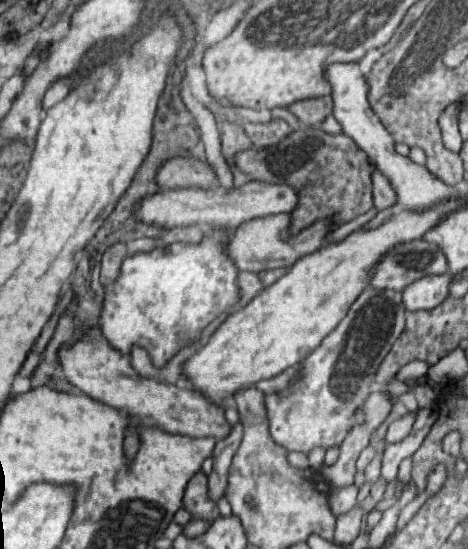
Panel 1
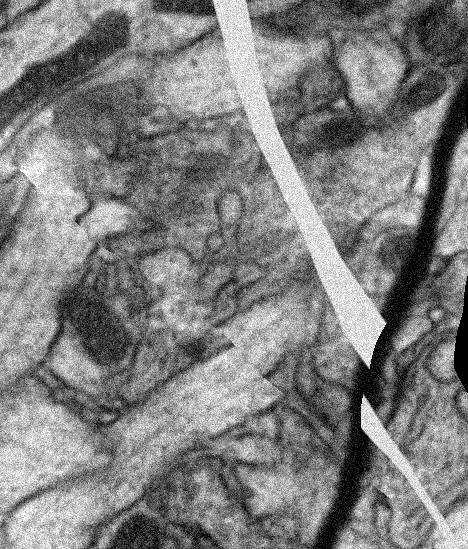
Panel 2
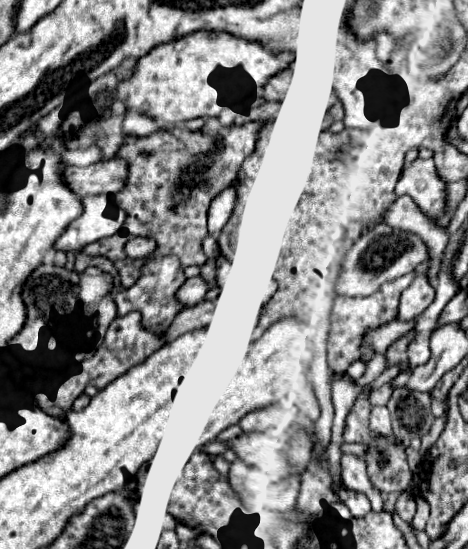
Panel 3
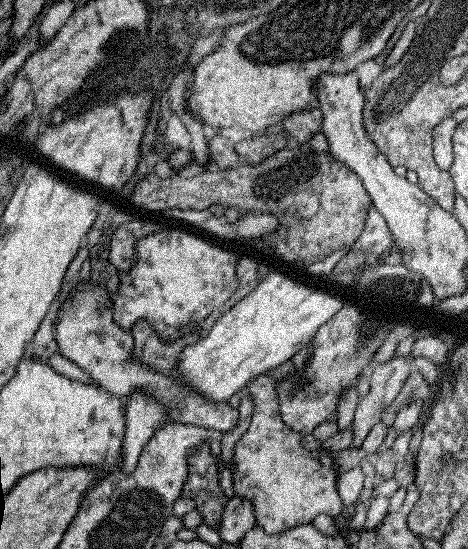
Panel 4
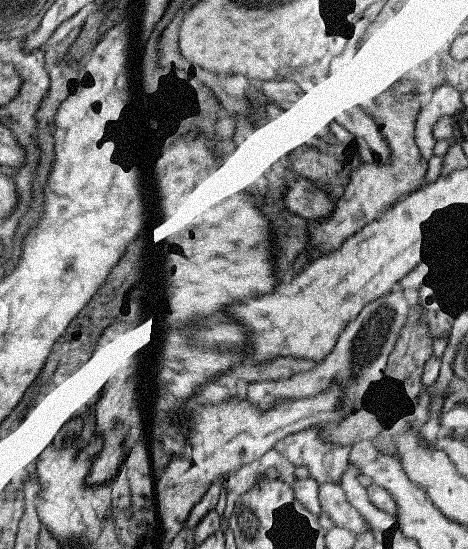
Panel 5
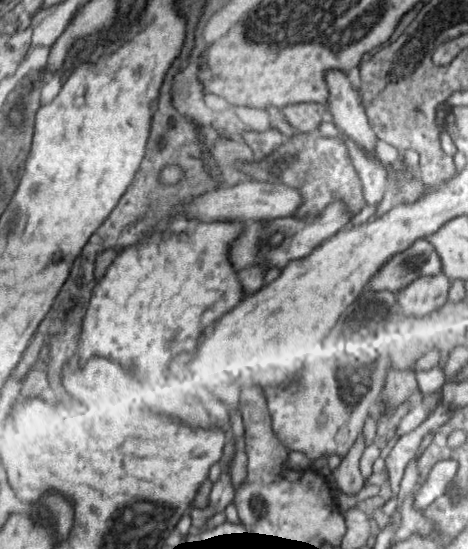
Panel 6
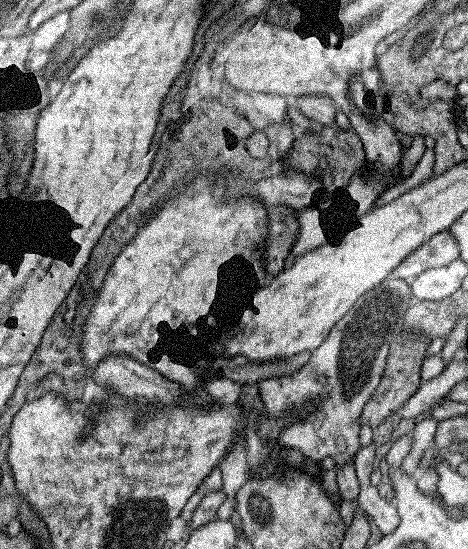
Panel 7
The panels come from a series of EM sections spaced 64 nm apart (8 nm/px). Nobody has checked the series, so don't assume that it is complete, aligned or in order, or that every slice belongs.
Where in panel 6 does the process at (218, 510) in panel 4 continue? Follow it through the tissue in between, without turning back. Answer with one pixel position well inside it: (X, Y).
(205, 492)

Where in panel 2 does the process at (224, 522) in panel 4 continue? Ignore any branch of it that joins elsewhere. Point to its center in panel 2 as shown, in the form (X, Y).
(284, 527)

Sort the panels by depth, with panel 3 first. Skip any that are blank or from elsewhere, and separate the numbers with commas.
3, 2, 4, 1, 6, 7, 5

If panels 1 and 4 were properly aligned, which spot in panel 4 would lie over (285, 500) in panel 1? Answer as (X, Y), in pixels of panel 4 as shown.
(291, 485)

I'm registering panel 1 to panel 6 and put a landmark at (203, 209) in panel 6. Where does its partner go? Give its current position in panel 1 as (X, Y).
(211, 207)

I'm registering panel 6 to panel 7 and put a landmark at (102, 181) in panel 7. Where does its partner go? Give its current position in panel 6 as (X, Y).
(101, 174)

